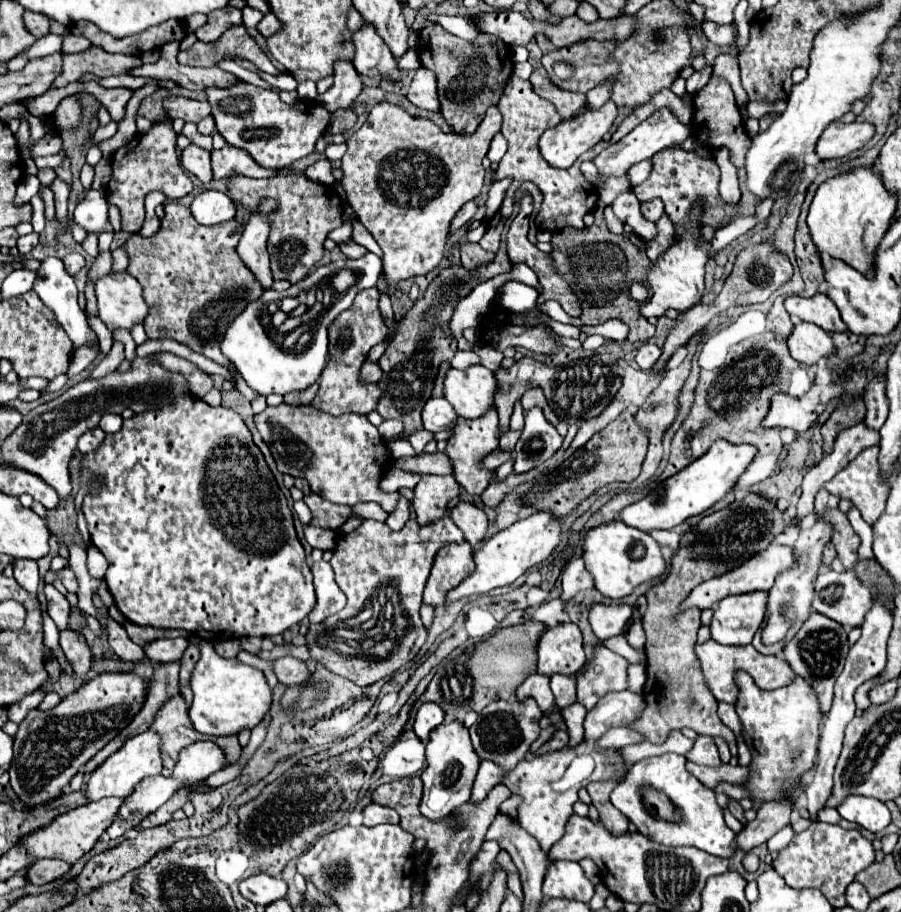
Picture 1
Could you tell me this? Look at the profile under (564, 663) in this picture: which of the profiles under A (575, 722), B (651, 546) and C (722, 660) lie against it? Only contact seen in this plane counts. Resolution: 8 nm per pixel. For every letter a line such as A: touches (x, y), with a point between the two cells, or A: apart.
A: apart
B: apart
C: apart

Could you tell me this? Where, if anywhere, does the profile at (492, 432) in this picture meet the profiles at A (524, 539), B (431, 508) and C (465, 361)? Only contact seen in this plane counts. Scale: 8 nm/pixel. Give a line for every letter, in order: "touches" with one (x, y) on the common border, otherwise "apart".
A: apart
B: touches (457, 482)
C: apart

